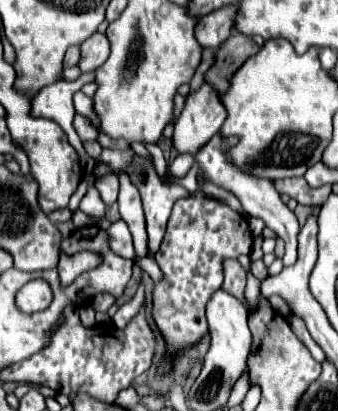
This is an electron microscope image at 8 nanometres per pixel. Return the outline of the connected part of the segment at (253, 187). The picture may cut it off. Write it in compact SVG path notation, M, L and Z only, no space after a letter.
M219 134L215 138L211 138L211 142L207 142L207 146L203 146L203 150L199 150L199 154L195 156L195 162L203 168L205 180L203 182L213 182L225 190L229 190L231 194L235 194L243 206L243 210L249 216L261 218L265 222L267 228L271 228L279 238L283 238L285 242L285 256L283 256L283 264L285 266L293 266L297 262L297 236L299 236L299 222L297 216L287 208L287 204L281 200L279 192L275 190L275 186L263 178L251 178L239 170L235 170L231 166L231 162L227 162L227 156L223 154L223 150L231 146L231 142L219 138Z

